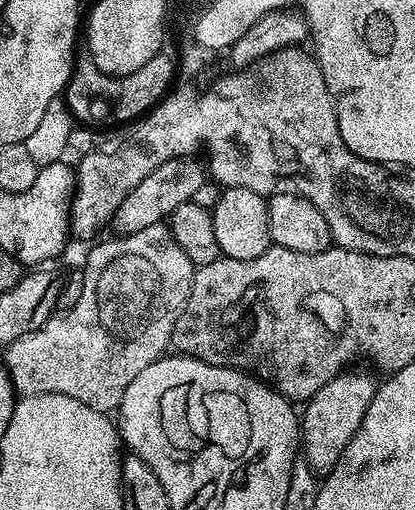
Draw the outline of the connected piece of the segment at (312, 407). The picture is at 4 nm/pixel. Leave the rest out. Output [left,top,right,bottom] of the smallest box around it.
[301,374,377,476]

